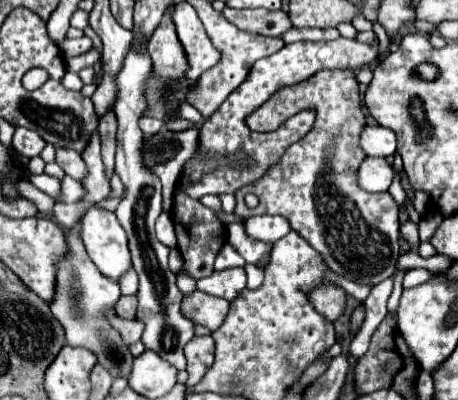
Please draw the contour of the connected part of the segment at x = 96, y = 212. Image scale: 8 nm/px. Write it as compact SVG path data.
M91 207L81 217L79 237L87 249L87 255L105 277L117 281L131 267L127 235L115 213Z

